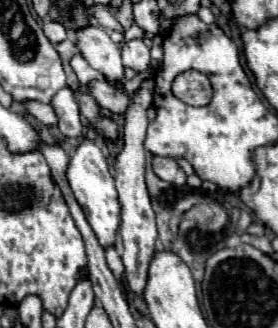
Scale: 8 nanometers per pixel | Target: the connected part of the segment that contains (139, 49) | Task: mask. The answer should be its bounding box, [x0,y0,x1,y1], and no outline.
[121,40,149,72]

